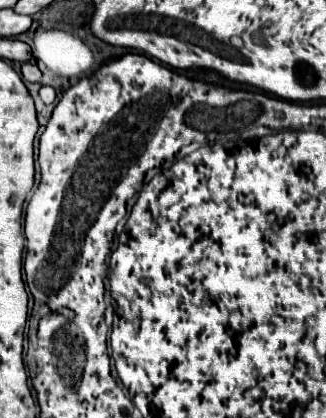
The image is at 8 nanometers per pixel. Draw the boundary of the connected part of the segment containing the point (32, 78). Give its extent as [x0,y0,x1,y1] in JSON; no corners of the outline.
[21,62,41,82]

